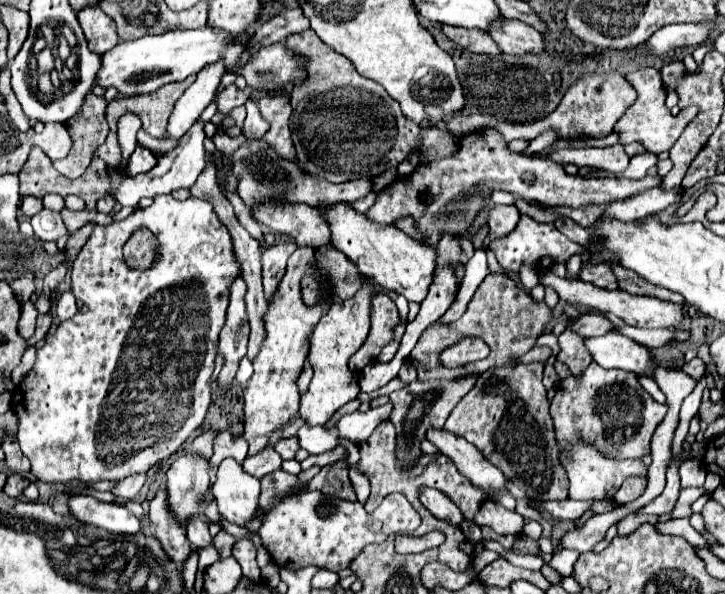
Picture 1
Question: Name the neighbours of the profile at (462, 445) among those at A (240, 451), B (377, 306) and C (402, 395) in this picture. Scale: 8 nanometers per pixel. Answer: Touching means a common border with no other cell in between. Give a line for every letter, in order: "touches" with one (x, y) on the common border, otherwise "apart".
A: apart
B: apart
C: touches (432, 426)

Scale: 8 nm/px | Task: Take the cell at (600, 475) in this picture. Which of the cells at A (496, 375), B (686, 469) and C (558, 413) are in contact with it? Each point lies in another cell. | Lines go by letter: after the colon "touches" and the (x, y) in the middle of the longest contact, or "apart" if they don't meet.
A: touches (565, 471)
B: apart
C: touches (591, 444)

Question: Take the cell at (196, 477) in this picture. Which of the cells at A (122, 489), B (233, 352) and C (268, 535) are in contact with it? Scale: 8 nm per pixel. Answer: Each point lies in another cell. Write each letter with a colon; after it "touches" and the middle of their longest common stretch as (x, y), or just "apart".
A: apart
B: apart
C: apart

